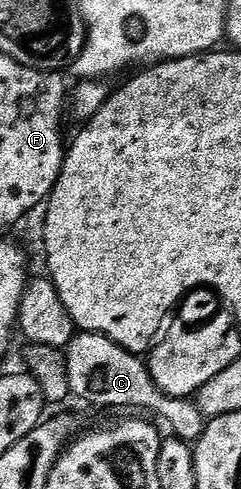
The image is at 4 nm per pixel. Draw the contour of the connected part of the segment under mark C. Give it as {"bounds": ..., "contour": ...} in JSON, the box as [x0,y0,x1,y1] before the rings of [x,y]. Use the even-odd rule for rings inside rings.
{"bounds":[65,331,207,444],"contour":[[[80,331],[68,344],[65,357],[69,390],[75,398],[93,406],[149,410],[165,420],[178,439],[189,444],[201,436],[207,422],[196,403],[189,398],[175,399],[162,394],[150,376],[148,365],[136,353],[123,350],[105,335]]]}

